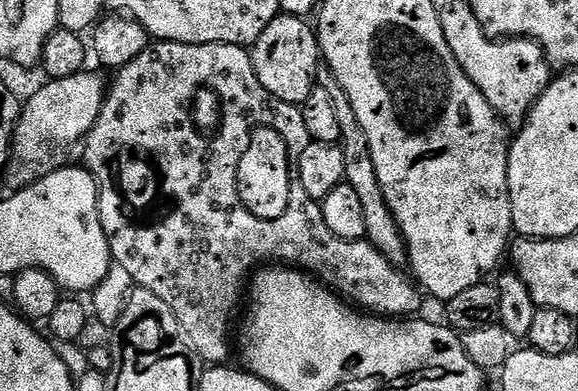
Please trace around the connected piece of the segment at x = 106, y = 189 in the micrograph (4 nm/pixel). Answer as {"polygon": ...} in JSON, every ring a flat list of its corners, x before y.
{"polygon":[[173,40,153,43,145,52,138,54,134,62,130,62,124,68,115,73,116,81,111,81,107,89,104,105,98,114,98,122,90,130,87,140,82,145,82,156,84,152,83,167,96,179,100,189,100,217,102,218,102,230,108,239,108,245,112,251,112,258,126,269,126,274,130,274,133,285,150,290,174,310,178,322,182,326,184,336,192,345,192,351,205,365,224,366,229,363,228,355,234,352,234,328,232,332,232,315,236,312,236,307,240,304,240,295,245,295,246,285,250,277,261,266,269,262,279,262,284,266,295,266,313,277,319,278,327,287,335,290,345,301,351,302,357,309,369,314,383,316,385,318,408,318,420,308,420,296,417,285,413,283,407,275,403,276,401,269,390,263,367,239,363,240,343,240,338,238,326,226,326,218,322,218,322,210,317,201,312,200,302,190,302,182,297,179,291,181,291,200,286,206,285,213,280,218,273,220,263,220,256,218,243,205,240,200,239,191,236,189,236,175,239,170,239,160,246,153,246,148,250,145,250,138,256,128,270,127,277,131,288,144,288,151,293,157,302,154,306,146,310,143,306,122,302,122,302,114,295,104,287,104,278,98,270,95,258,82,258,74,252,65,252,57,248,48,239,48,233,44,175,44]]}

